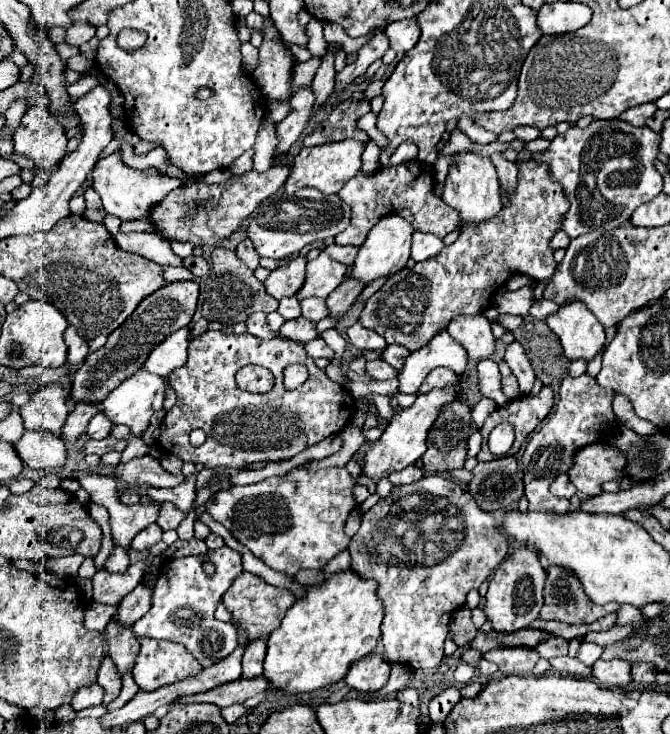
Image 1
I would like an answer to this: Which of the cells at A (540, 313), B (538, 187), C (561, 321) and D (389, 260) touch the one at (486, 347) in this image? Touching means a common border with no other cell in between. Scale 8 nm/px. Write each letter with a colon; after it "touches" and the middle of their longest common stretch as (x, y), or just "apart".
A: apart
B: touches (463, 314)
C: apart
D: apart

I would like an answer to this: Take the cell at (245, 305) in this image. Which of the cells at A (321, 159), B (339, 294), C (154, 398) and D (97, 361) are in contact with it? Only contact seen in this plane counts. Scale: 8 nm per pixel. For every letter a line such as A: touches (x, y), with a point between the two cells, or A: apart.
A: apart
B: apart
C: apart
D: touches (198, 286)

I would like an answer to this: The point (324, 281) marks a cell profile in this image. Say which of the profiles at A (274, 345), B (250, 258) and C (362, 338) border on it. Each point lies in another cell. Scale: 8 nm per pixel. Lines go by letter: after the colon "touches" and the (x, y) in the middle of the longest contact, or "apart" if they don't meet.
A: apart
B: apart
C: apart

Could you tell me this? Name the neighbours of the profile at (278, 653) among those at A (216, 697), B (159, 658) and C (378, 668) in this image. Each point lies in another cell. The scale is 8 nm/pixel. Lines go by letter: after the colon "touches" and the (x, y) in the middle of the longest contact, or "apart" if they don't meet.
A: touches (267, 679)
B: apart
C: touches (357, 660)

